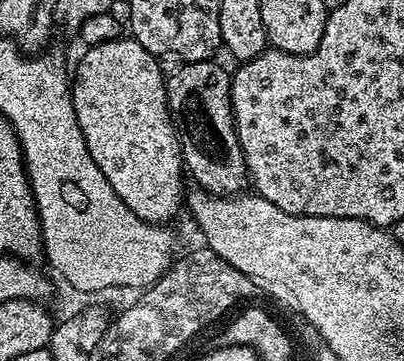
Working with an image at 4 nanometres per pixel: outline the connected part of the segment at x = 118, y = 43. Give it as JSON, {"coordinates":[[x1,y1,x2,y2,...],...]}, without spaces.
{"coordinates":[[118,36,110,42,88,47,84,52,86,54,82,56,77,70,75,66,75,73,71,78,71,89,75,104,75,116,79,120,79,128,83,132,87,152,91,152,91,160,95,160,95,164,99,164,99,172,103,172,103,176,107,176,107,184,111,184,111,188,115,188,115,196,119,196,119,200,123,200,123,204,127,204,127,208,131,208,131,212,135,212,135,216,154,224,168,223,168,218,175,217,180,206,182,209,183,199,187,194,187,185,185,186,187,171,181,160,181,142,177,139,177,129,173,127,173,117,169,115,167,92,165,91,166,71,161,71,160,64,162,63,159,58,152,55,151,52,147,52,147,49,143,48,143,45,139,44,132,36]]}

